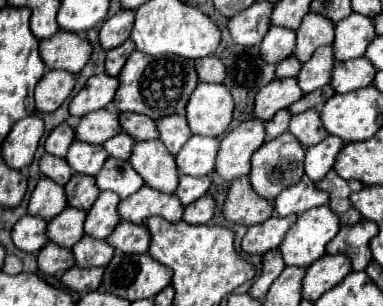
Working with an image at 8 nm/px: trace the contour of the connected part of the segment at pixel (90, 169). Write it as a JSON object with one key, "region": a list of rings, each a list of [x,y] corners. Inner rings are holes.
{"region":[[[72,141],[68,155],[66,155],[70,169],[82,175],[96,175],[102,169],[106,159],[108,155],[104,153],[102,145],[90,145],[82,141]]]}

